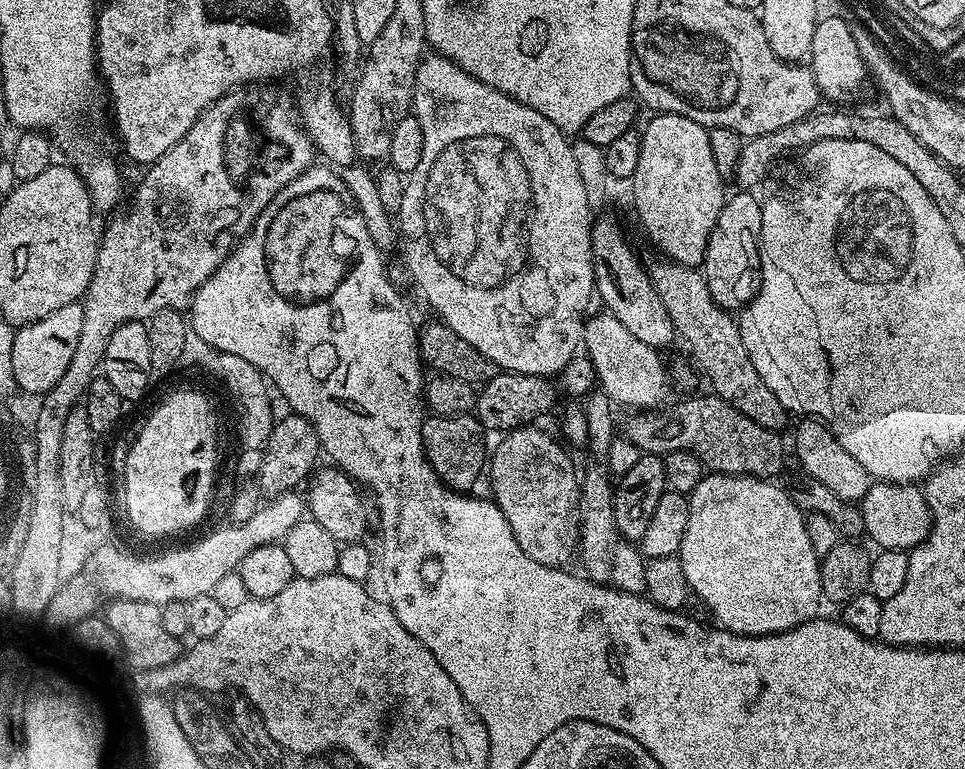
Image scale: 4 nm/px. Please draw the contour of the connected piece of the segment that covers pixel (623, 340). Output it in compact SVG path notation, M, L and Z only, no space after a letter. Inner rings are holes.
M606 312L594 317L591 315L584 323L581 341L587 359L592 362L593 373L601 391L613 403L630 406L632 410L654 410L669 399L670 376L660 358L661 353L639 341L618 318Z

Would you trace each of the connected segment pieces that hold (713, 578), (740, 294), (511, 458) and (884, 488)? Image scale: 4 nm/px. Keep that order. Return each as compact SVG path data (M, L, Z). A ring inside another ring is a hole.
M708 474L702 482L688 496L688 509L690 510L690 522L686 522L686 538L682 538L682 546L678 553L682 562L682 570L686 574L686 582L689 589L712 611L712 616L719 627L736 632L740 636L769 636L785 632L791 628L802 626L808 620L817 619L816 612L822 605L822 595L820 590L820 563L821 559L814 554L814 549L810 546L809 535L806 532L805 513L793 502L791 495L784 492L768 478L759 476L725 476L723 474Z
M736 190L733 196L731 193L718 214L718 222L714 222L714 230L710 230L702 271L706 286L720 308L743 310L760 289L762 210L761 201L752 195L748 190Z
M529 426L526 428L516 428L514 431L507 433L503 437L504 440L496 448L496 453L491 453L490 456L490 472L492 468L492 492L491 499L495 500L496 504L502 510L502 514L506 514L506 522L510 522L510 530L514 530L514 538L518 538L518 546L522 546L522 550L526 554L530 554L530 558L534 558L534 562L542 562L551 568L564 568L567 565L567 560L573 559L574 553L578 548L578 505L580 503L580 481L581 477L576 476L576 468L572 465L570 457L564 453L565 445L559 439L555 440L548 432L543 432L540 426Z
M885 480L869 483L866 494L858 502L858 507L867 539L872 539L877 549L889 548L908 552L918 547L932 529L930 506L923 491L916 484L895 484Z

